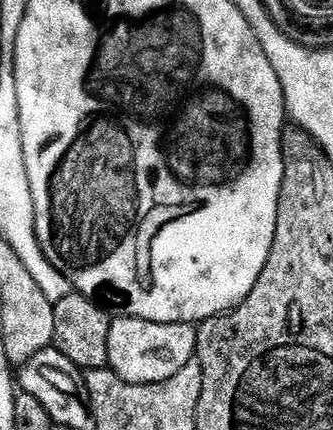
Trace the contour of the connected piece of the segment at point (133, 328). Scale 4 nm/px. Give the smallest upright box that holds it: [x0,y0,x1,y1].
[107,314,197,385]

